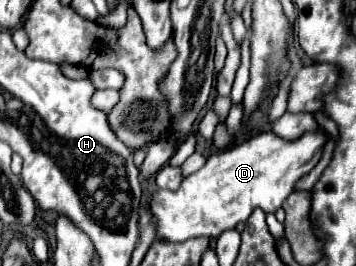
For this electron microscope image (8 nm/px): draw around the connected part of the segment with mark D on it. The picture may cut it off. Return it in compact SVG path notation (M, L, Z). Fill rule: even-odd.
M261 131L231 149L217 151L207 159L207 163L199 171L183 177L181 187L177 191L167 191L167 189L153 191L149 211L157 227L155 239L165 243L183 243L193 237L219 237L223 231L233 229L237 223L245 221L257 207L265 209L265 213L275 213L281 207L281 203L287 199L287 195L293 193L295 181L307 175L317 165L323 145L325 145L325 137L321 137L321 133L315 131L305 133L297 141L283 141L271 131Z

